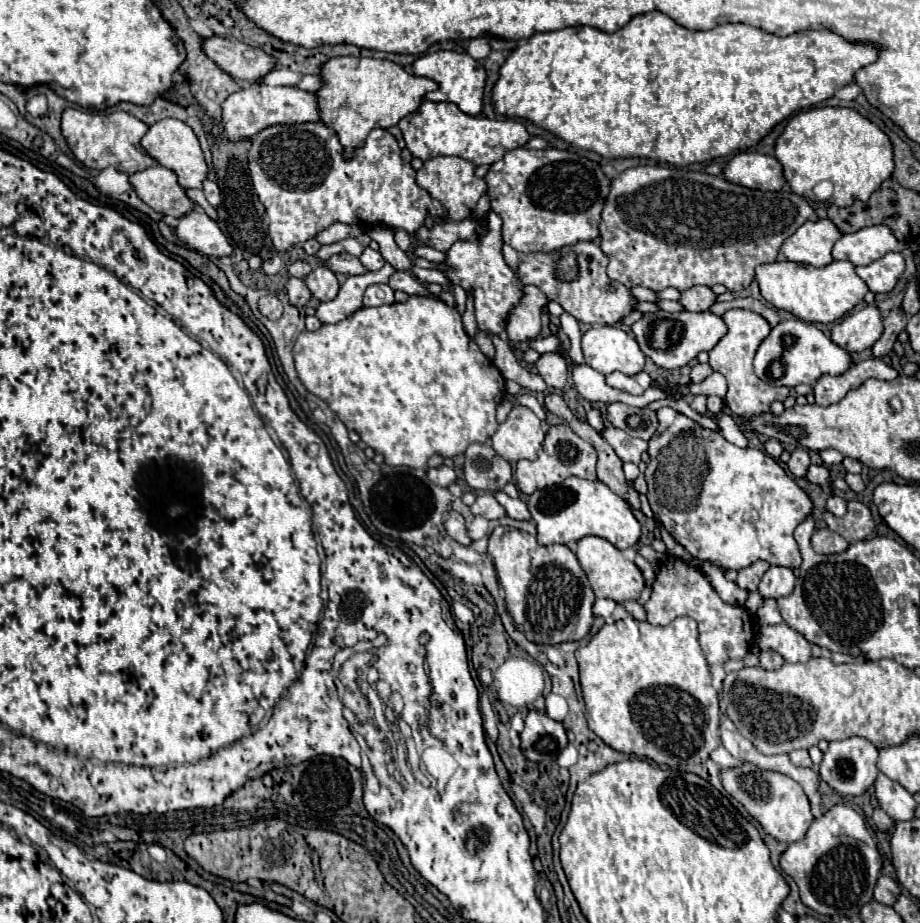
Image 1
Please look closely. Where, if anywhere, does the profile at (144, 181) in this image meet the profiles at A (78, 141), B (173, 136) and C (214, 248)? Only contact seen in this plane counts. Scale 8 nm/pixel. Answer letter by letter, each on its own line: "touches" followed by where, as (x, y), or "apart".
A: touches (143, 169)
B: touches (173, 172)
C: touches (189, 213)

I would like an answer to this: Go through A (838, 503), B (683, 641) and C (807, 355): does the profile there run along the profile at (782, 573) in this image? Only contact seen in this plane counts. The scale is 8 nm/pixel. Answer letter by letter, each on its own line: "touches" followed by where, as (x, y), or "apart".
A: apart
B: apart
C: apart

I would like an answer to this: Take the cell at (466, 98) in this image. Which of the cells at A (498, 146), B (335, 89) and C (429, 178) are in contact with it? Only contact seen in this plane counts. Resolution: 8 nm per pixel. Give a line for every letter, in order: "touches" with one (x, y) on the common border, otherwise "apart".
A: touches (455, 104)
B: touches (427, 78)
C: apart

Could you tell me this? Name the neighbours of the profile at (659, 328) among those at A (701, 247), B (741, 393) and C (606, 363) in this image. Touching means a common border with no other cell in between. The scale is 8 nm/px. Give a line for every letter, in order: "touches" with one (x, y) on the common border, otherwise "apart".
A: apart
B: touches (723, 335)
C: touches (639, 345)

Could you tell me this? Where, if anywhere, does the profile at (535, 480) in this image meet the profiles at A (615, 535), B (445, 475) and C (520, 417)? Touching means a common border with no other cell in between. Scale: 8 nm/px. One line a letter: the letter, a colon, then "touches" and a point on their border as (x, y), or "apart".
A: touches (560, 482)
B: apart
C: touches (537, 453)

